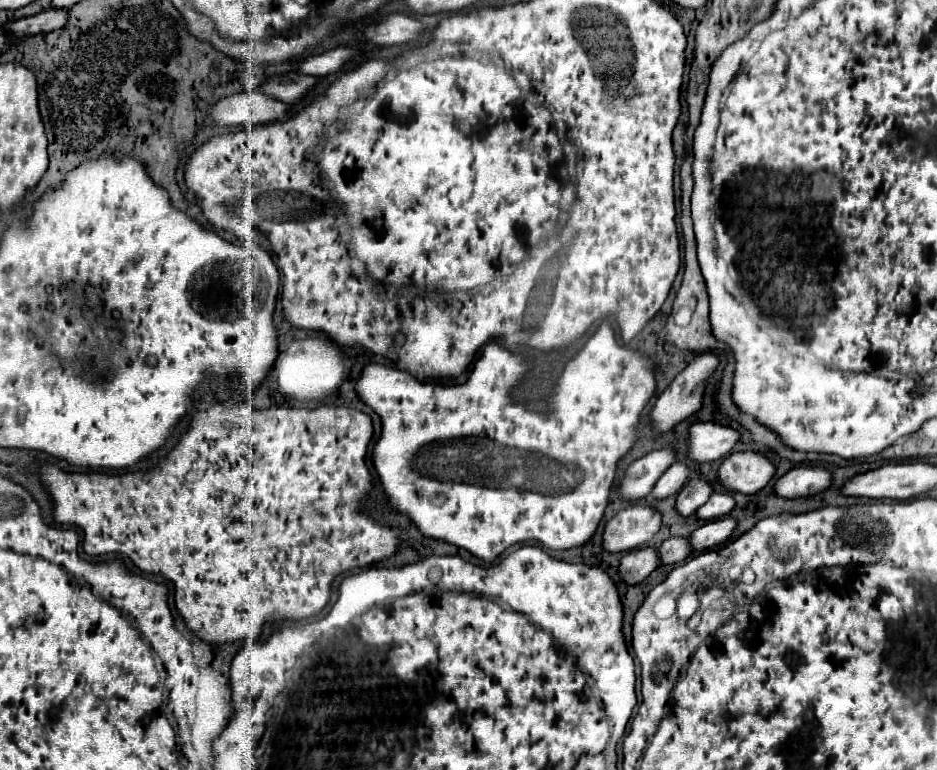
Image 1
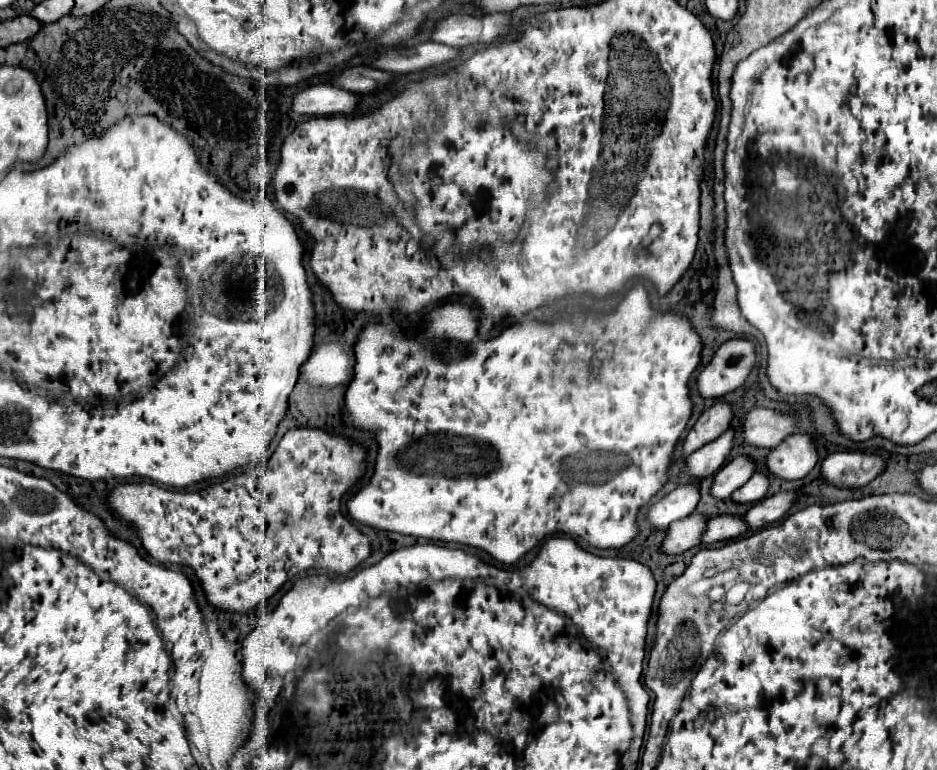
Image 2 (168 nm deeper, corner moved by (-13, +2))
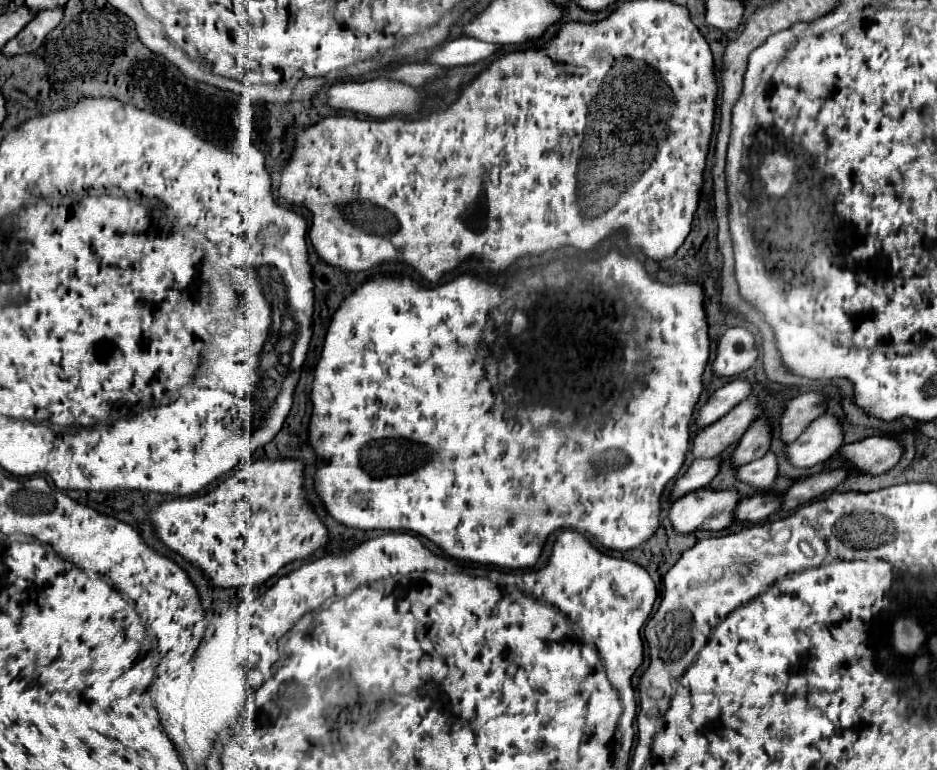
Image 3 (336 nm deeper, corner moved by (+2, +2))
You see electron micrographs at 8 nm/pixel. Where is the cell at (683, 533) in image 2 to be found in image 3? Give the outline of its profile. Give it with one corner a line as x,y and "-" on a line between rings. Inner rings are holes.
699,488
675,500
669,512
673,528
681,534
697,530
723,530
735,520
739,504
737,490
711,490

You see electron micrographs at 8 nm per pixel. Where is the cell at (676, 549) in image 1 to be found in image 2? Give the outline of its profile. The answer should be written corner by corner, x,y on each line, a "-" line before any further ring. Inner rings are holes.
718,516
706,522
706,530
702,532
702,544
714,544
720,540
732,540
746,532
740,516

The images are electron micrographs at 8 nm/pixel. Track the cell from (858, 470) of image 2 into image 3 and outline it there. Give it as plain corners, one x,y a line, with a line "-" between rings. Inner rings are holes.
871,436
855,444
845,444
839,450
847,464
857,466
859,472
865,474
883,474
891,470
903,452
903,444
891,436

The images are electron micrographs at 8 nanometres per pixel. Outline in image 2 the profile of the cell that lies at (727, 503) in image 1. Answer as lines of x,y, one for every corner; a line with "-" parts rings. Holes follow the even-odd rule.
754,474
744,486
740,486
732,494
732,500
740,502
740,504
760,502
766,496
766,488
768,488
768,478
764,474

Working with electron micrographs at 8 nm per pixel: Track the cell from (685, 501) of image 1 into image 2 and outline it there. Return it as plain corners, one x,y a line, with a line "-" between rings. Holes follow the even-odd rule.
738,456
734,460
730,460
728,464
724,464
712,482
710,494
718,500
726,500
730,498
730,494
740,488
744,482
748,482
748,478
754,474
754,464
750,462
750,458

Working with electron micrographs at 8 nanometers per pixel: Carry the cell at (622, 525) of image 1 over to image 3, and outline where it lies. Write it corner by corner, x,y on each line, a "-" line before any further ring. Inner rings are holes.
715,456
715,458
699,458
691,464
691,468
685,472
685,476
681,476
677,482
675,482
675,488
673,488
673,498
681,498
683,494
687,492
693,492
697,488
703,488
707,486
719,472
721,468
721,456

